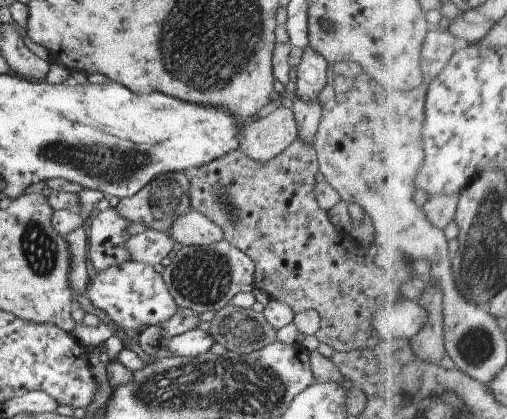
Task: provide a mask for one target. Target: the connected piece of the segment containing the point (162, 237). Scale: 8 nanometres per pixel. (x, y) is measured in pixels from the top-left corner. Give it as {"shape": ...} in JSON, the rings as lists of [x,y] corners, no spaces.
{"shape":[[[149,228],[130,236],[128,243],[124,243],[124,249],[132,260],[152,266],[154,263],[165,263],[172,254],[174,242],[168,234]]]}

